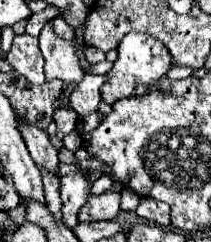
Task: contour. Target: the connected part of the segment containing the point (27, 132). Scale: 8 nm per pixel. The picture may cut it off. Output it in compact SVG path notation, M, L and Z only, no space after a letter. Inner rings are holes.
M22 126L20 132L22 132L22 138L30 150L30 156L34 158L34 162L38 162L40 172L60 178L58 176L58 162L60 162L58 150L52 146L46 132L38 130L36 126Z

